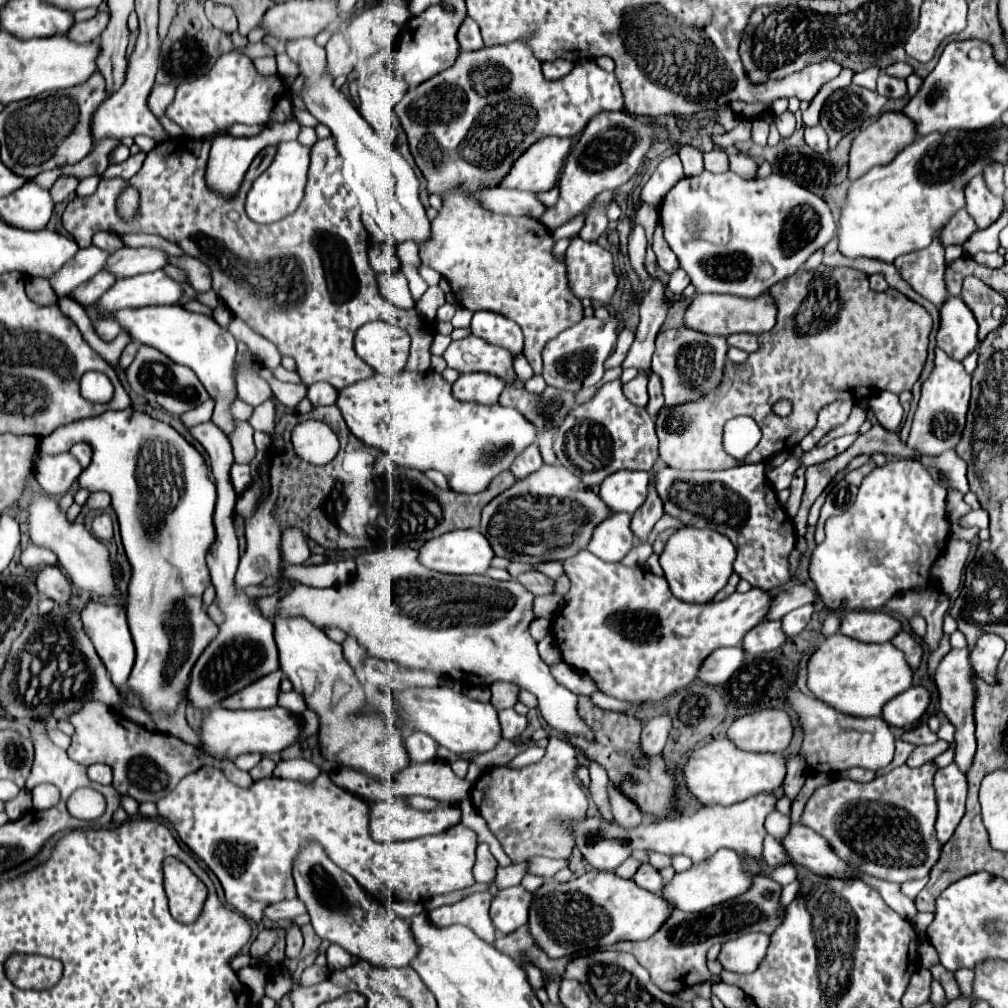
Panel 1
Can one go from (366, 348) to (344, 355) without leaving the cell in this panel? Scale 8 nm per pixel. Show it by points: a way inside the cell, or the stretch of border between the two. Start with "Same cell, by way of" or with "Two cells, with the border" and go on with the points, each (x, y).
Two cells, with the border (371, 376), (375, 372), (365, 361), (358, 357), (354, 339), (360, 327), (363, 327), (366, 323), (374, 322)

